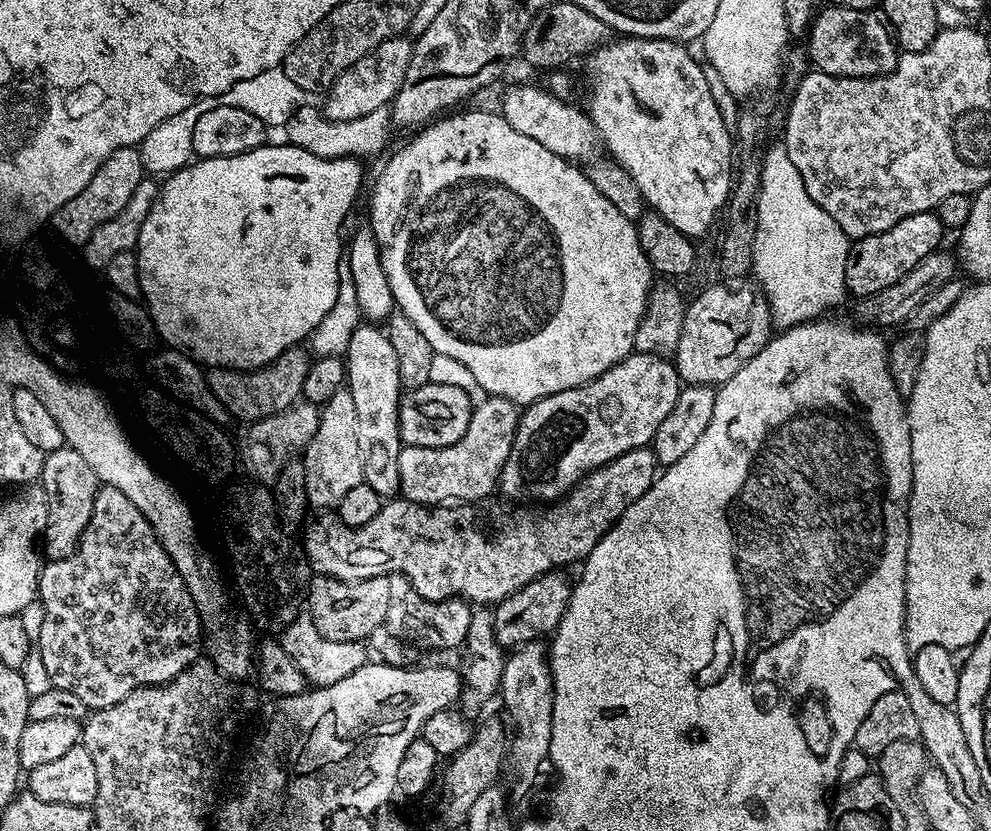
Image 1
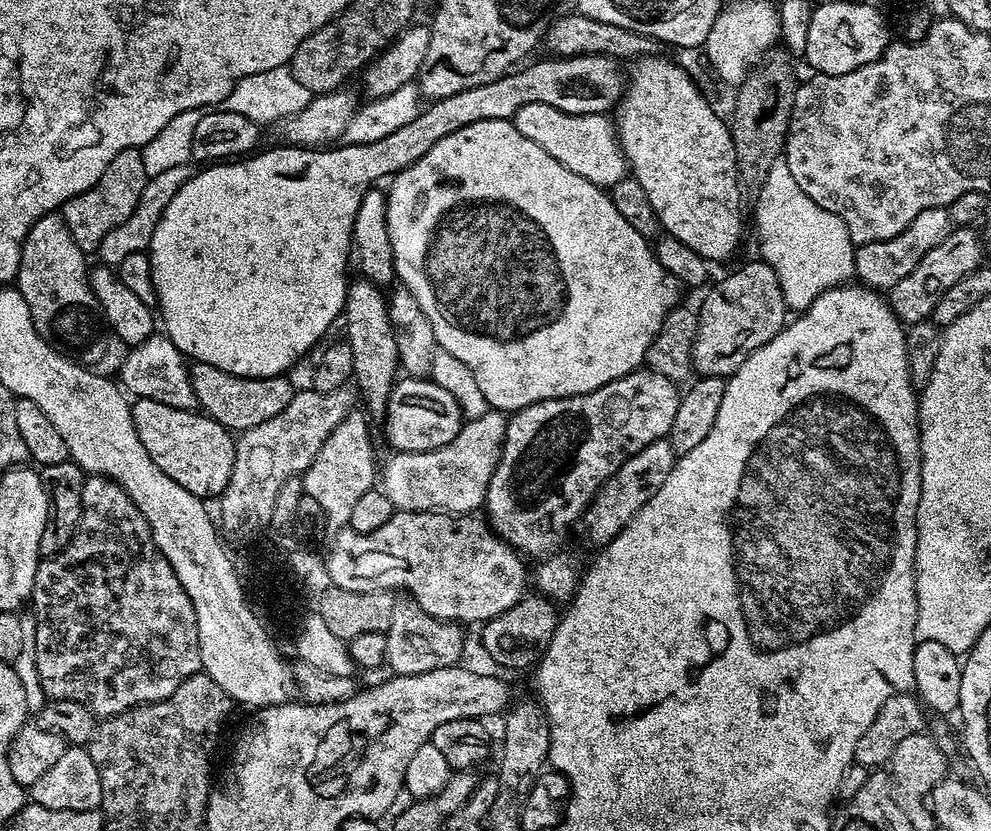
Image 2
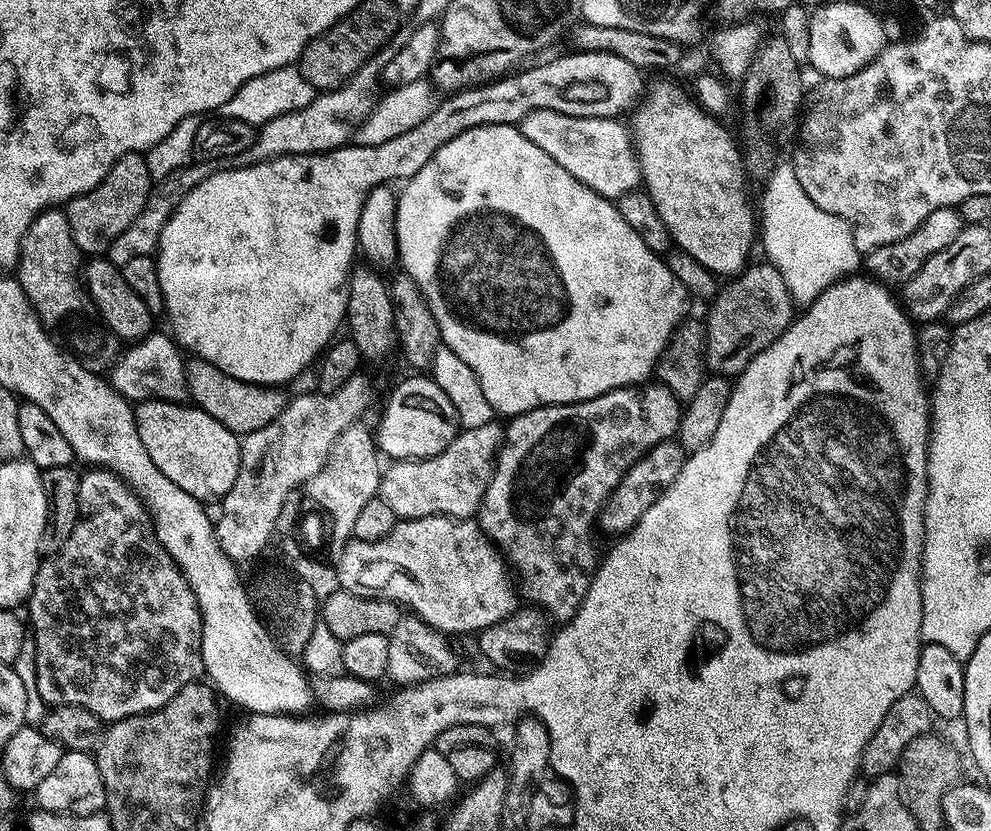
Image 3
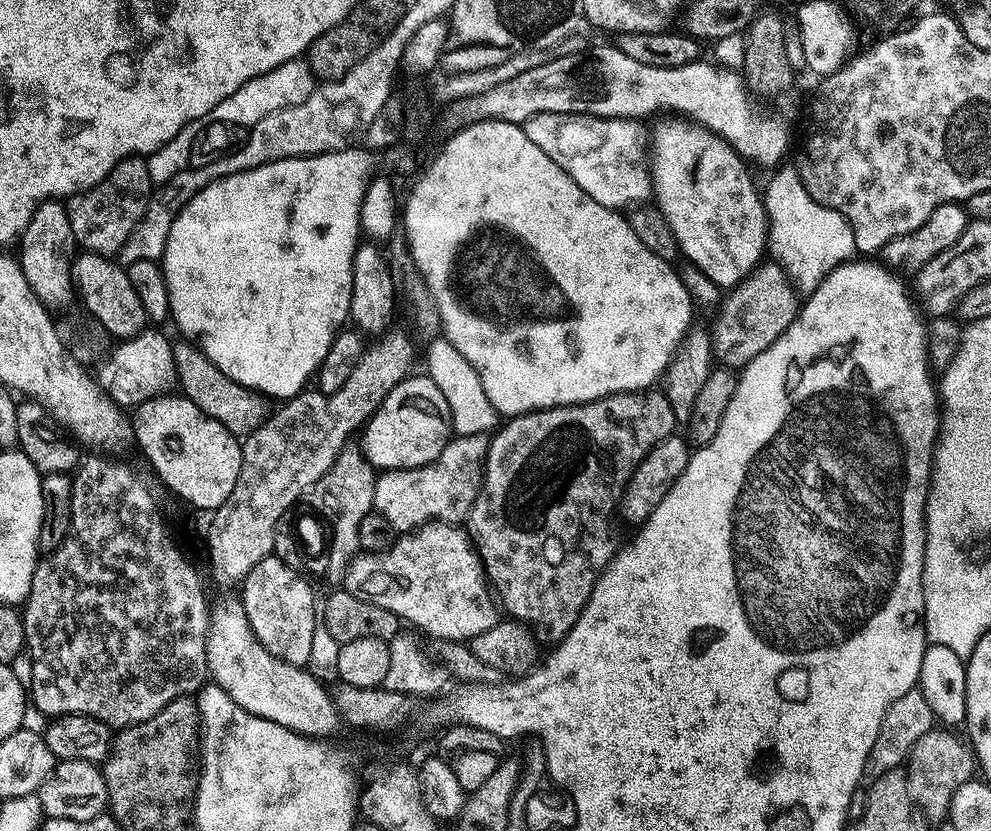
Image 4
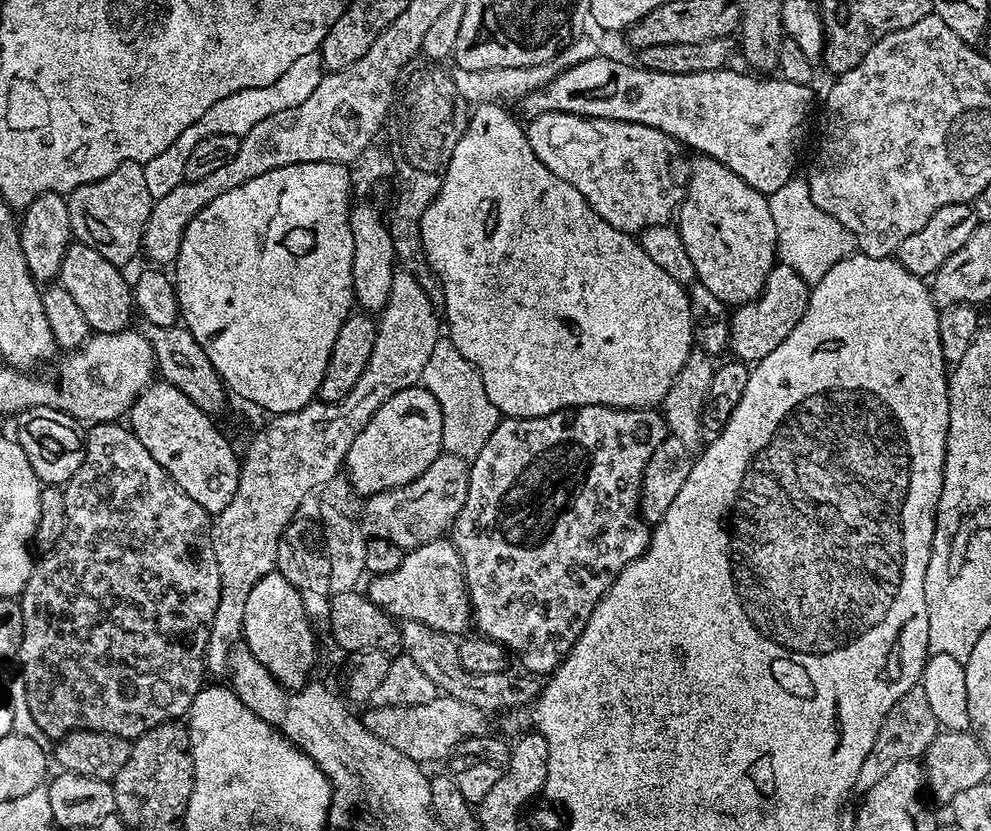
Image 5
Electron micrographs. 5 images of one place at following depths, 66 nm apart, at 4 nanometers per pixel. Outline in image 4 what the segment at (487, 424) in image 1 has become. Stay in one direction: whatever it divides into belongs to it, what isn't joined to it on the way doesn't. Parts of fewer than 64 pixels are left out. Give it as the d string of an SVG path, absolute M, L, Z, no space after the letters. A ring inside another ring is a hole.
M487 435L459 436L449 439L442 454L438 454L431 464L381 471L375 477L374 484L375 515L380 516L396 534L415 532L423 524L433 522L463 521L480 489L488 441Z

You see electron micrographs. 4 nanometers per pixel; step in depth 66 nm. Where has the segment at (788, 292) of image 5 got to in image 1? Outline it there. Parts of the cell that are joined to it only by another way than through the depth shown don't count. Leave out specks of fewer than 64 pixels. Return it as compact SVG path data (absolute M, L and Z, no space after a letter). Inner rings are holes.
M751 283L741 288L727 288L716 284L708 288L696 301L687 305L684 314L684 333L680 348L676 351L674 363L680 371L680 379L685 385L725 384L754 354L758 354L774 332L772 307L759 287Z

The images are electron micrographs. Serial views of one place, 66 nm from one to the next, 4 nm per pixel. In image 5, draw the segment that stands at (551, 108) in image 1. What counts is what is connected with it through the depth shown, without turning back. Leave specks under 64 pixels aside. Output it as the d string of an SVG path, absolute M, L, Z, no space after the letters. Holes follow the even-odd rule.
M543 112L541 116L535 117L529 124L532 125L527 125L526 131L534 154L554 175L566 182L570 182L570 186L574 186L574 190L578 190L578 194L582 194L592 209L603 220L610 222L610 226L614 226L618 230L629 234L638 234L644 228L649 228L655 224L667 224L677 215L680 202L683 200L688 186L689 173L686 171L686 160L684 164L683 158L680 157L680 152L682 153L681 145L677 144L671 136L667 136L662 130L651 128L650 126L642 126L634 122L622 122L621 120L593 120L590 116L575 116L565 112Z

